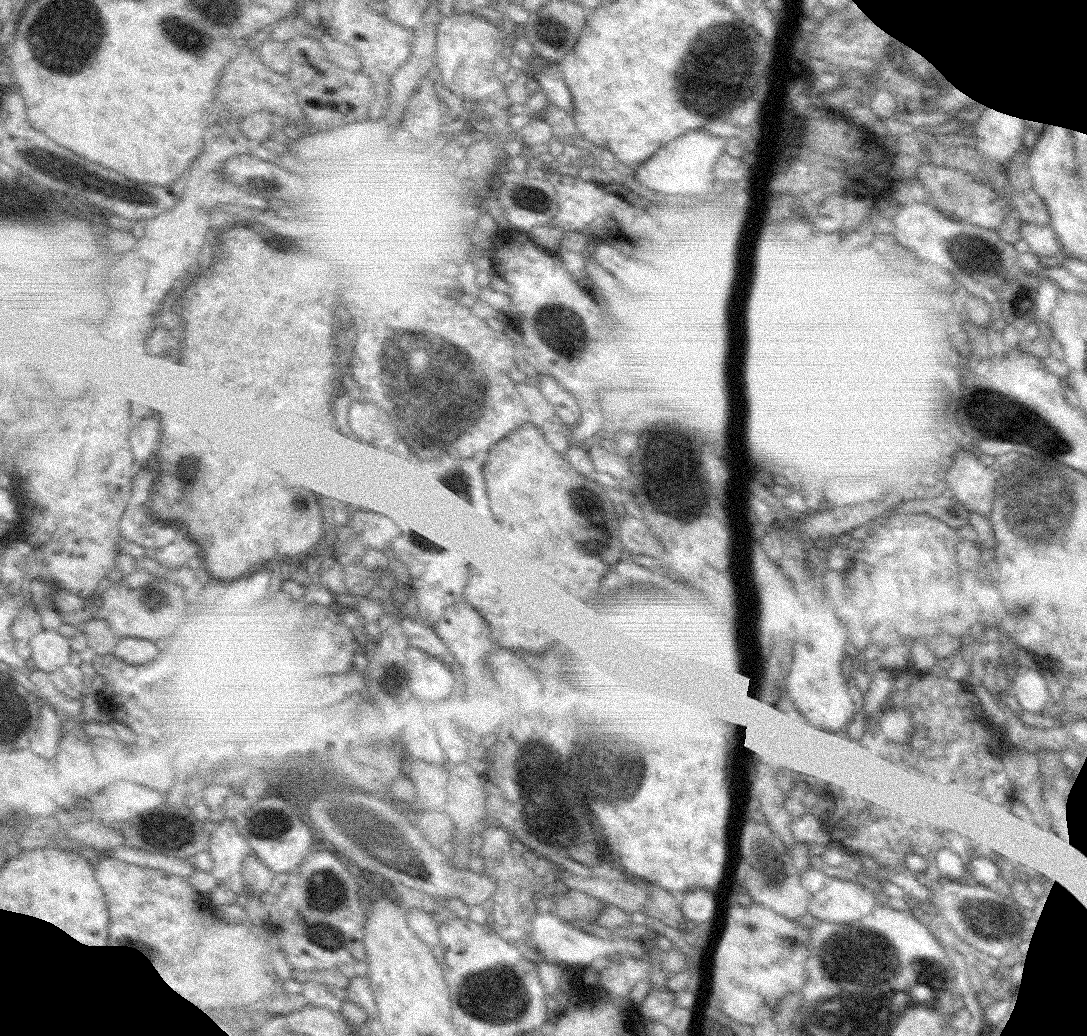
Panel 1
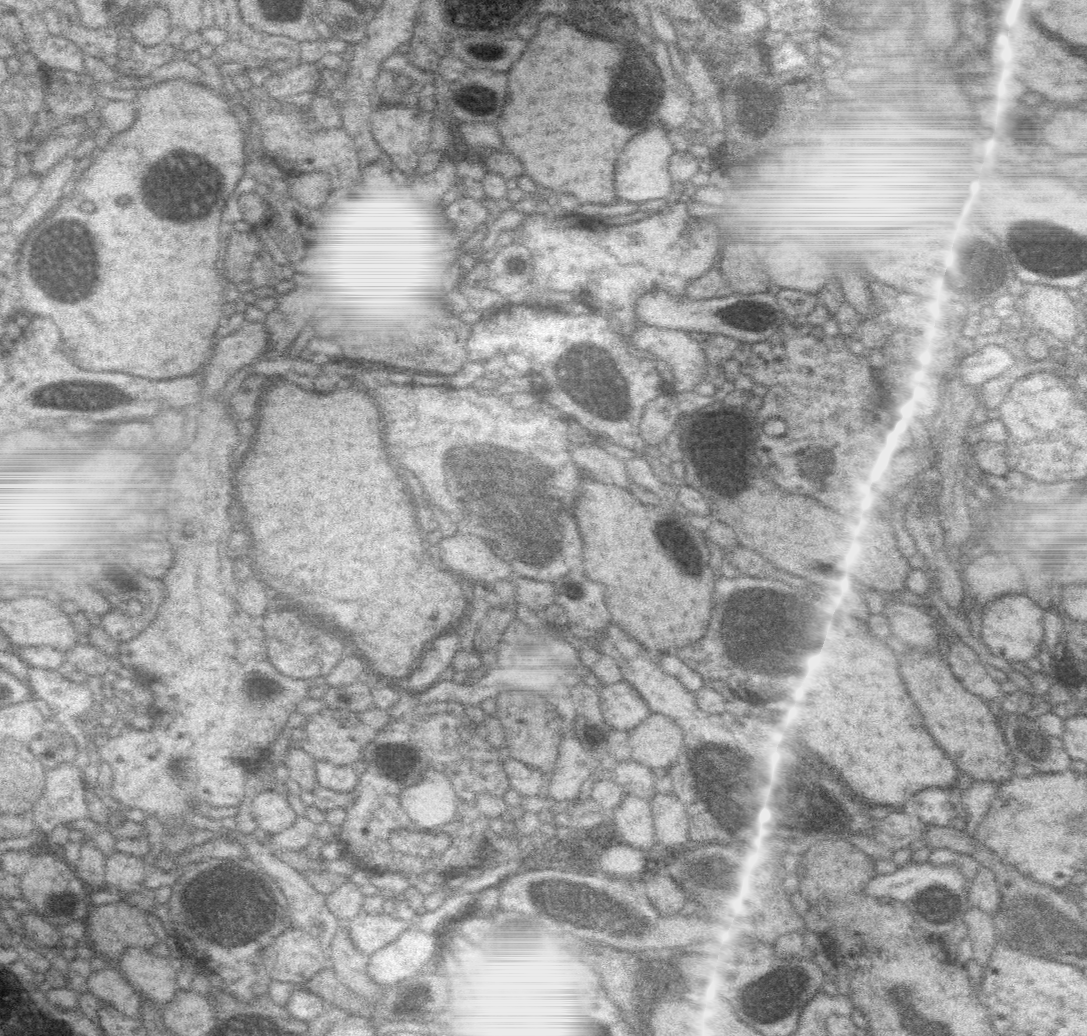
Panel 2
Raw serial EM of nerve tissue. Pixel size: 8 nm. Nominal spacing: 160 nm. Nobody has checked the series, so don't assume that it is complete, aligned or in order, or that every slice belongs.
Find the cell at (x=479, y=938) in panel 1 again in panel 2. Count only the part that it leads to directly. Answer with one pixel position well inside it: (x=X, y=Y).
(x=770, y=989)

